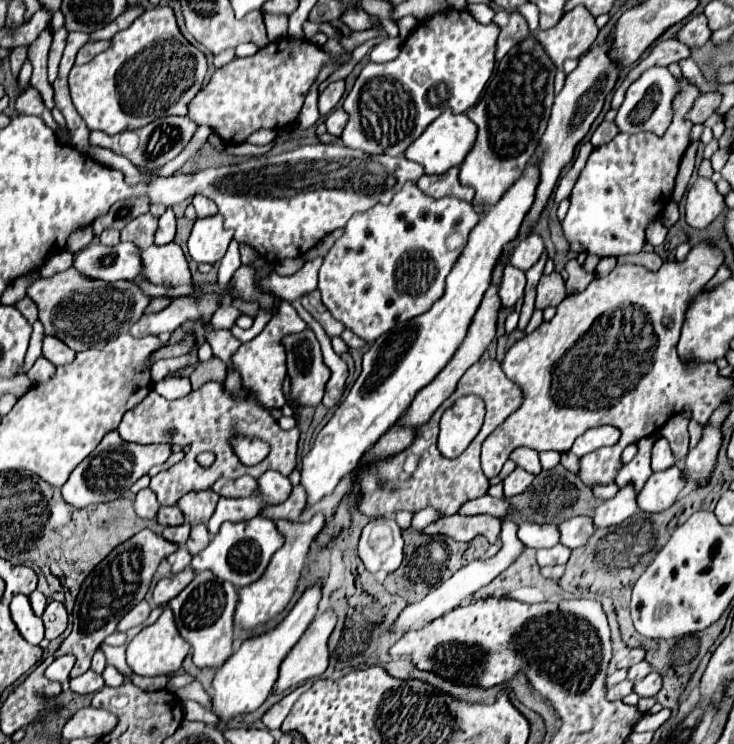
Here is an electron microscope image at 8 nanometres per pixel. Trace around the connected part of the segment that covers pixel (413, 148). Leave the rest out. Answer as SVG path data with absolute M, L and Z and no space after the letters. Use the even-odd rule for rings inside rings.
M450 110L442 112L426 130L422 136L418 136L404 152L404 156L412 162L418 162L424 168L426 176L438 176L444 174L446 170L460 166L466 154L470 152L472 144L476 140L476 126L466 114L452 114Z

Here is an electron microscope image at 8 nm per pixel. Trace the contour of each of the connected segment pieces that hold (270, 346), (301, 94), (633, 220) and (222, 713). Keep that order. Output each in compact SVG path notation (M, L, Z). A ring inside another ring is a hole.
M282 302L278 312L272 316L272 320L266 324L266 328L260 332L260 336L254 338L254 342L242 344L232 360L232 370L236 370L242 378L242 388L246 396L234 398L230 390L224 384L218 382L206 382L202 388L190 392L184 398L178 400L166 400L154 390L146 396L144 402L140 402L132 412L126 412L118 426L118 434L126 442L138 442L144 444L144 436L150 436L152 444L170 444L170 446L188 446L186 460L178 462L178 466L172 466L168 472L160 472L152 478L152 492L158 496L158 502L162 506L174 506L182 494L192 490L206 490L210 488L218 478L238 478L244 474L250 474L254 478L262 476L266 470L276 470L284 476L288 476L296 468L296 450L300 436L299 427L291 430L282 430L274 416L270 414L272 408L284 406L284 394L282 394L282 380L286 376L286 352L280 344L280 340L290 332L302 332L306 328L304 320L296 314L296 310L290 306L290 302ZM232 432L244 432L248 436L258 436L266 440L272 450L266 460L262 460L256 466L244 466L234 456L228 440ZM200 452L214 452L216 462L210 468L200 468L196 462L196 456Z
M280 38L254 56L234 58L230 64L216 70L210 84L190 102L188 116L196 124L212 126L214 134L228 144L242 144L260 128L280 130L292 126L320 68L330 60L330 54L306 40Z
M684 78L678 80L682 92L674 100L674 118L662 138L644 134L618 134L612 142L596 148L570 196L570 210L562 222L564 238L568 242L580 242L590 254L600 258L622 256L640 252L644 246L644 228L658 216L670 202L674 178L682 154L688 146L688 134L692 124L684 120L692 102L700 96L696 86L690 86Z
M316 580L314 584L310 584L304 590L304 594L298 598L294 608L288 612L288 616L276 628L244 640L240 650L234 652L230 656L230 660L226 660L226 664L222 664L222 668L218 668L214 684L212 684L212 712L218 714L218 718L222 722L234 718L236 714L254 712L268 698L268 694L272 692L274 682L278 678L278 668L280 668L282 660L294 648L294 644L300 640L300 636L306 632L308 624L312 622L312 618L318 610L318 602L322 598L322 586L324 586L322 580Z

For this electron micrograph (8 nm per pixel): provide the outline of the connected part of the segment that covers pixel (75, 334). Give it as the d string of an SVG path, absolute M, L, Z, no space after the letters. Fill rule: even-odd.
M74 268L52 278L38 278L26 288L26 296L36 302L40 314L38 320L42 322L44 332L60 338L74 352L82 352L86 348L102 350L110 340L126 334L150 302L132 282L120 280L106 284L102 280L84 278Z

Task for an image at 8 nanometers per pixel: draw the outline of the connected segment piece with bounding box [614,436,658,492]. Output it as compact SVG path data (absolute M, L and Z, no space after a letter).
M648 436L648 438L640 440L640 448L638 448L638 454L634 456L634 460L624 464L618 470L618 476L614 478L618 488L624 488L626 484L634 484L636 492L642 490L642 486L646 484L646 480L652 474L652 468L650 468L650 448L652 448L654 440L658 440L658 436L656 438Z

